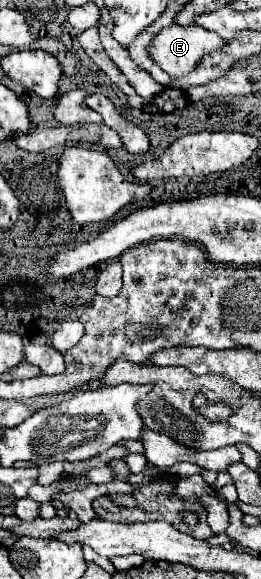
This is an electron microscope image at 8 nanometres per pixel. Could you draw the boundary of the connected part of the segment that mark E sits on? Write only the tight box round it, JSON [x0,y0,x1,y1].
[148,25,226,79]

